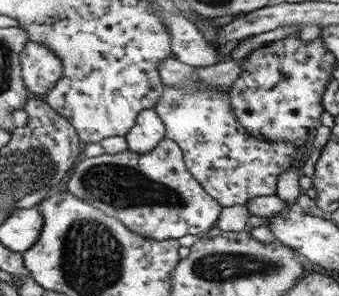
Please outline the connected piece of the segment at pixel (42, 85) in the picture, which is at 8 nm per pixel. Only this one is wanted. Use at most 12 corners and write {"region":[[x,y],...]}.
{"region":[[39,42],[20,54],[21,78],[32,93],[62,79],[63,62]]}

